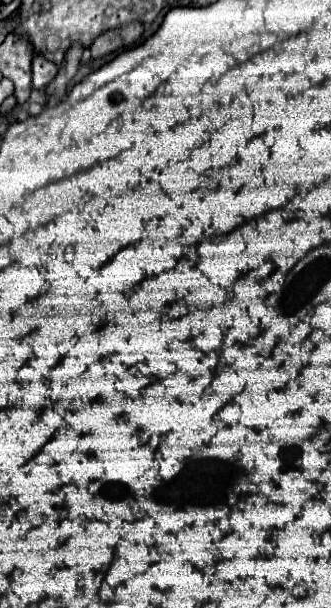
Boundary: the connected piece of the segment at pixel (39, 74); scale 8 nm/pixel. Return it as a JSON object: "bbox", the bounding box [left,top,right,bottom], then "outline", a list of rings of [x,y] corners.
{"bbox":[32,57,57,89],"outline":[[[35,57],[32,60],[32,87],[33,89],[43,89],[45,85],[49,85],[57,75],[57,67],[53,63],[49,63],[43,57]]]}

